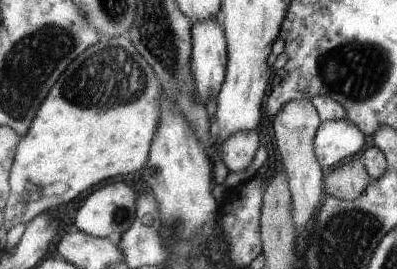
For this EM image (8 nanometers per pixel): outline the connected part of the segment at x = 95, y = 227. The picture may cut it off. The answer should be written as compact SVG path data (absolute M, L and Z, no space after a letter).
M123 181L107 183L85 199L75 215L74 224L79 232L98 238L109 238L117 244L120 237L132 227L133 221L136 221L137 201L137 193Z

